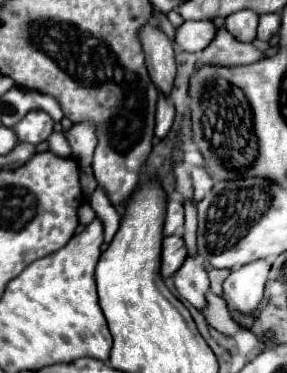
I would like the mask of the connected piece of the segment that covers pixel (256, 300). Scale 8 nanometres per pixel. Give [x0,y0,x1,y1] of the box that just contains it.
[223,260,271,312]

